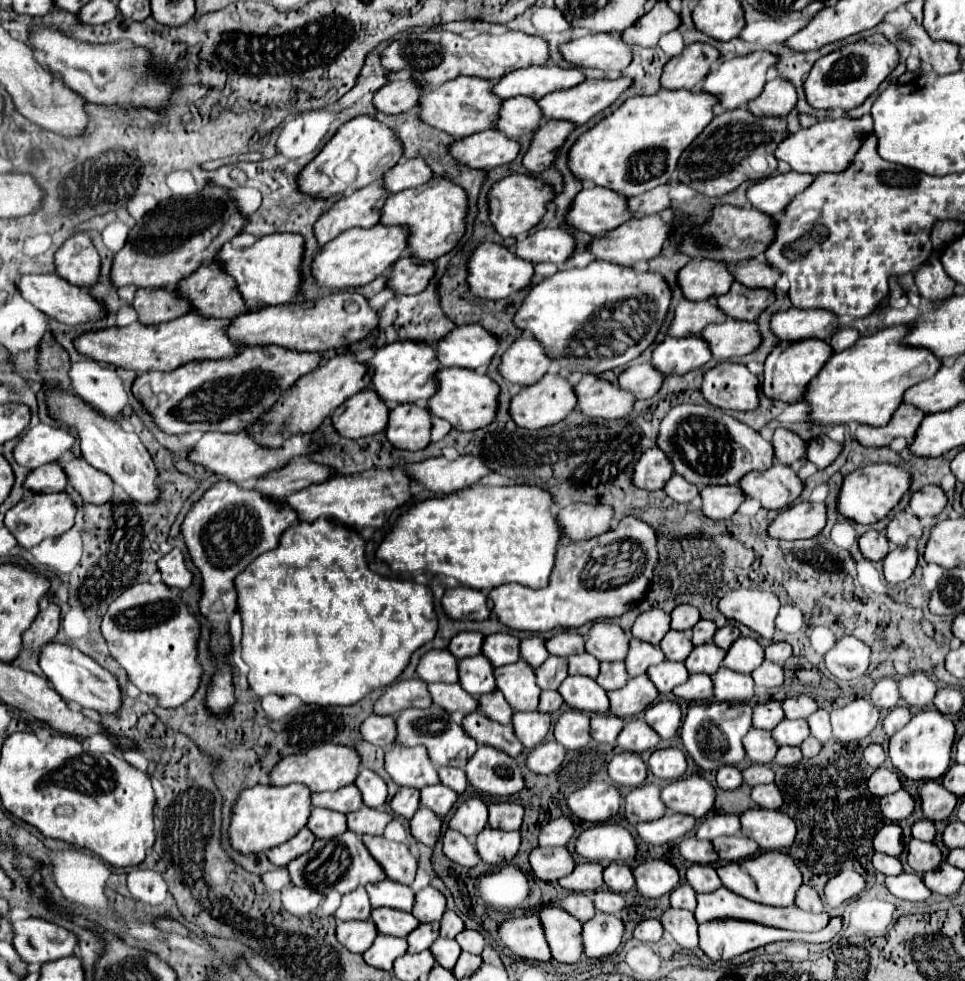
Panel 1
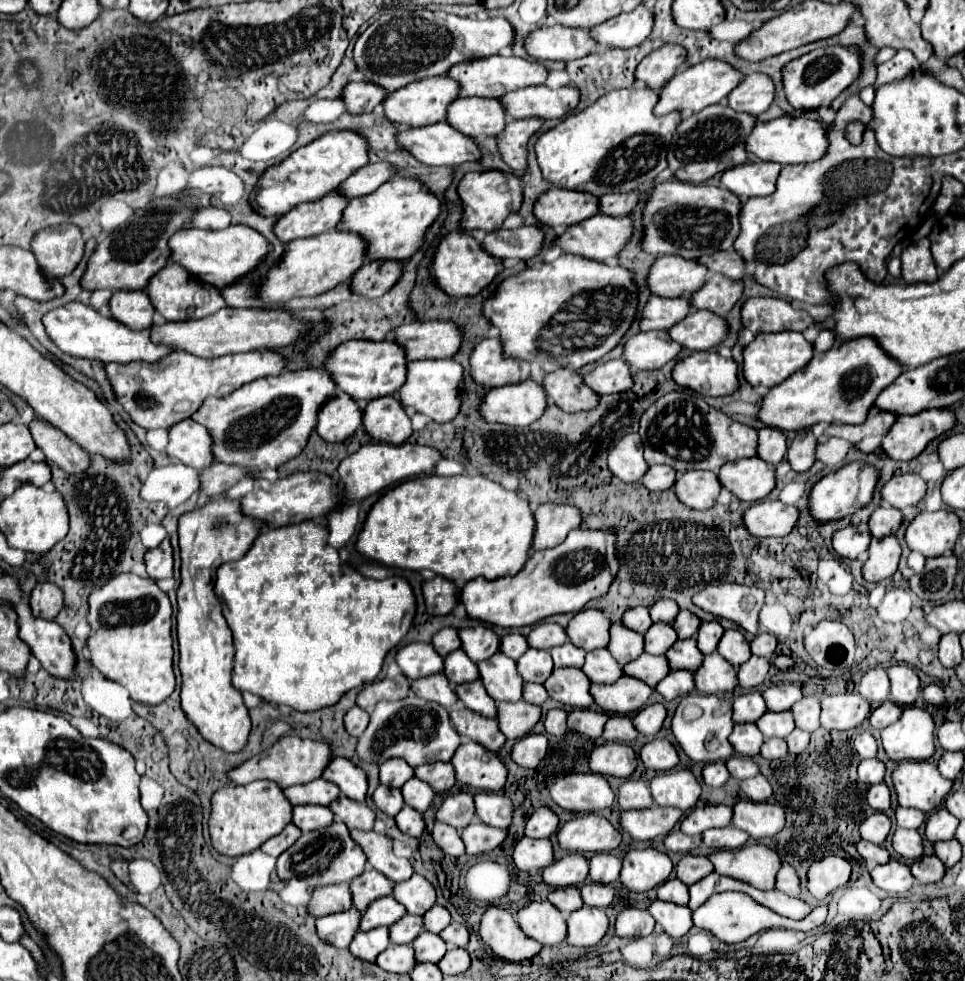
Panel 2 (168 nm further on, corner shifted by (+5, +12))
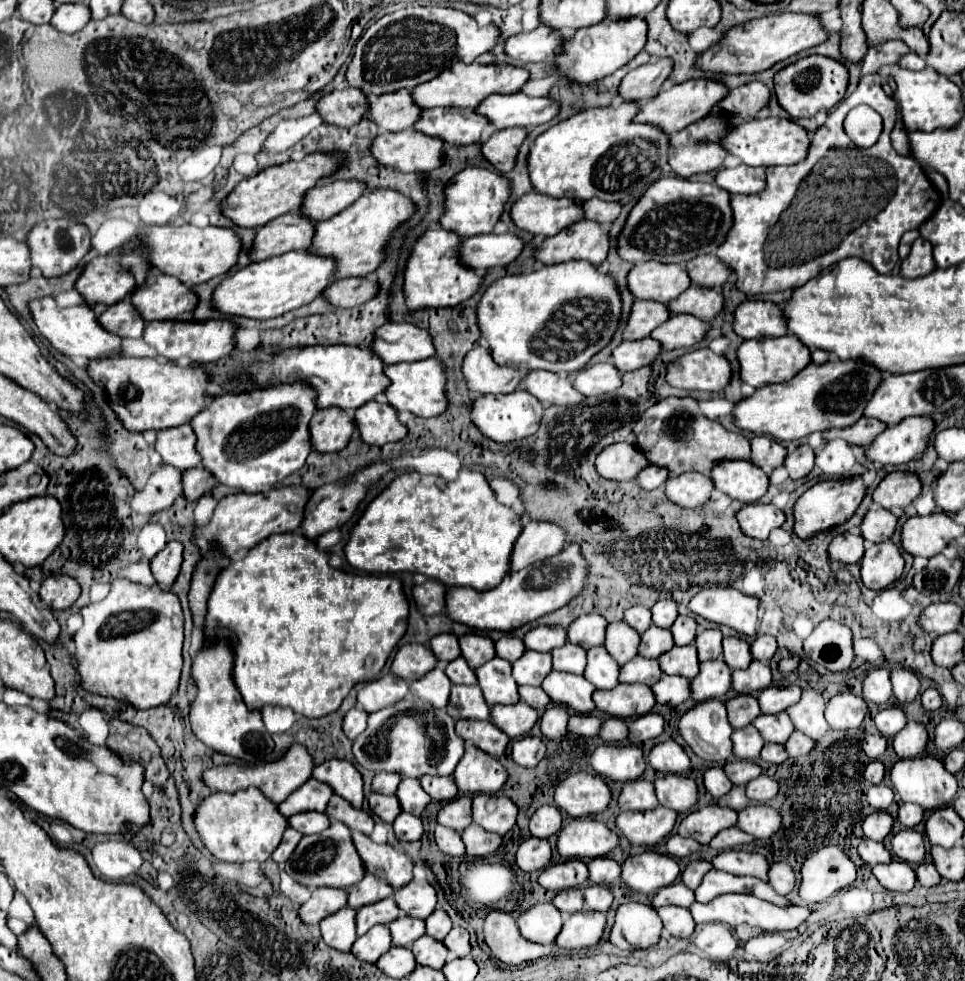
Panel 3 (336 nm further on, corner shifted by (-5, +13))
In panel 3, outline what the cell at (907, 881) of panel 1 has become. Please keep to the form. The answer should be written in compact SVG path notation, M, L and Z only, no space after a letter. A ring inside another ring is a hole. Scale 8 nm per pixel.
M892 861L888 865L874 865L872 873L880 881L880 885L888 891L910 891L916 883L914 869L904 861Z

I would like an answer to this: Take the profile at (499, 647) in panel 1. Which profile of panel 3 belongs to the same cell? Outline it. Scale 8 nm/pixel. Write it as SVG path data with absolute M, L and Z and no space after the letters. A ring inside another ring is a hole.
M468 633L468 635L462 635L458 639L458 643L460 643L460 649L462 649L462 657L466 659L466 663L472 669L476 669L478 665L484 665L486 661L490 661L492 657L496 657L494 643L488 637Z

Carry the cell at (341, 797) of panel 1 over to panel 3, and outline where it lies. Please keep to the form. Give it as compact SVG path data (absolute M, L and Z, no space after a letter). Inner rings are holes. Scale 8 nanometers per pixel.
M308 779L302 787L298 787L294 793L290 793L290 797L286 797L286 801L282 801L278 805L278 809L284 817L304 813L304 811L324 813L330 797L332 797L332 789L326 783Z

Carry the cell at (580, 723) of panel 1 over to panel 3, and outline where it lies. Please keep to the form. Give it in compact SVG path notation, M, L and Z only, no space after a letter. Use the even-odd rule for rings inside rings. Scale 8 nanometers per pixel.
M550 707L544 711L540 717L540 731L544 739L558 739L566 735L566 721L568 721L568 711L564 707Z

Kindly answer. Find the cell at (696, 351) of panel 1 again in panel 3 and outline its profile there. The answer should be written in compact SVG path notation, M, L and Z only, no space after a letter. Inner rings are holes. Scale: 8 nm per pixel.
M650 337L640 339L640 341L622 341L612 351L612 363L614 367L618 367L620 373L636 371L644 365L654 363L658 353L660 353L660 343Z

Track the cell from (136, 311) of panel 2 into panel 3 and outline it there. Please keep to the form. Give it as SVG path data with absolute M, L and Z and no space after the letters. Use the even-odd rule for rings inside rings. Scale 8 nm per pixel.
M128 299L110 305L98 315L98 323L118 337L142 337L144 333L144 319L132 309Z

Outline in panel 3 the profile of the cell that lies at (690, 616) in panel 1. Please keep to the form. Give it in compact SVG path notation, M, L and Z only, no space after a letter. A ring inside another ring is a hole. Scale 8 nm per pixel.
M658 601L652 609L652 625L656 627L664 627L664 629L670 629L670 625L674 623L674 619L678 617L678 611L676 611L676 603L674 601Z

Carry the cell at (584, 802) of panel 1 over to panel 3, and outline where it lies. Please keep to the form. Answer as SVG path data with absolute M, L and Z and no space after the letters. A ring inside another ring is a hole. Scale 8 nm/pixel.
M580 771L558 783L554 797L560 811L578 819L604 811L610 803L610 787L602 777Z

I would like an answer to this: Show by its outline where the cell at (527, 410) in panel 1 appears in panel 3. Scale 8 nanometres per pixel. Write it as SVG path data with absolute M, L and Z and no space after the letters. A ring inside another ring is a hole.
M522 389L508 395L480 395L472 403L472 423L478 427L478 431L484 437L496 443L510 443L534 435L538 431L542 411L544 407L538 403L538 399Z

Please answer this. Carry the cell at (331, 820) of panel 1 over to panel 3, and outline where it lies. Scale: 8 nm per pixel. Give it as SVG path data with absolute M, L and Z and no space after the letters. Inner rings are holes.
M306 811L306 813L296 813L294 817L290 817L288 825L292 829L298 829L302 835L314 835L314 833L322 833L330 825L330 819L324 817L324 813Z

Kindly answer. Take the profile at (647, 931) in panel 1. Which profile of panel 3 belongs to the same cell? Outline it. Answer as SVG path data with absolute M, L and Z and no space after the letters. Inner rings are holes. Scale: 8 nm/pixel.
M630 901L616 909L616 921L608 941L622 951L650 949L660 941L660 931L662 921L652 905Z

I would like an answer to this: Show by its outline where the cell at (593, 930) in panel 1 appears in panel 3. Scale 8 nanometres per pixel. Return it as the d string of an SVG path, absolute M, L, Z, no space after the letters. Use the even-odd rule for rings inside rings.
M584 909L578 913L572 913L564 925L558 937L554 939L554 945L560 949L582 949L592 947L600 941L606 925L606 915Z

